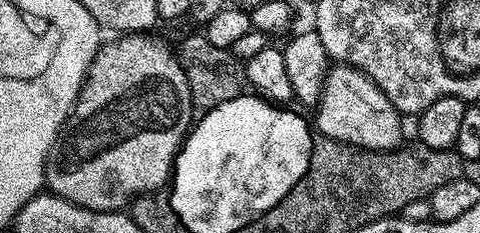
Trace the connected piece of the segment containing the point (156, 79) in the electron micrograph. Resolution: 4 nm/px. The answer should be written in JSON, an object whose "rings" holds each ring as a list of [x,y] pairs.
{"rings":[[[127,33],[114,39],[115,42],[107,41],[99,49],[90,65],[74,111],[46,161],[45,185],[49,193],[77,206],[118,212],[139,194],[150,194],[150,188],[162,182],[170,154],[176,153],[182,144],[182,128],[192,107],[186,73],[171,51],[169,54],[145,33]]]}

